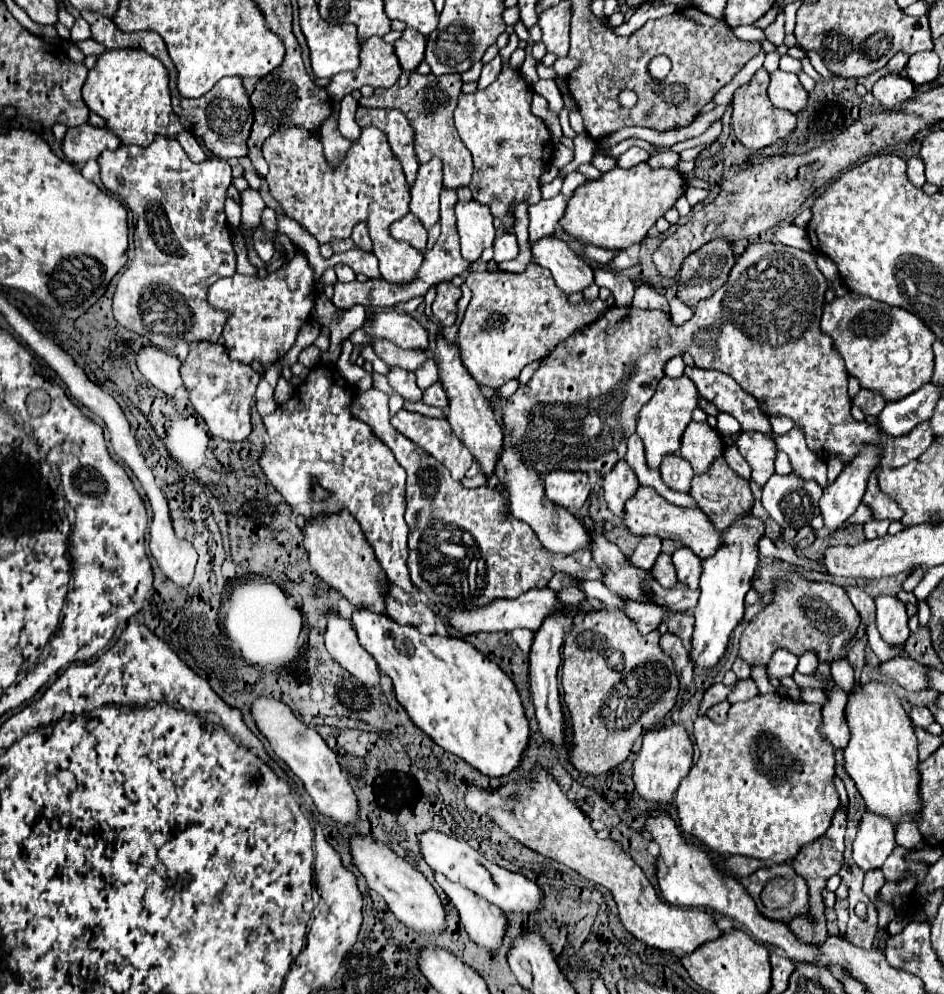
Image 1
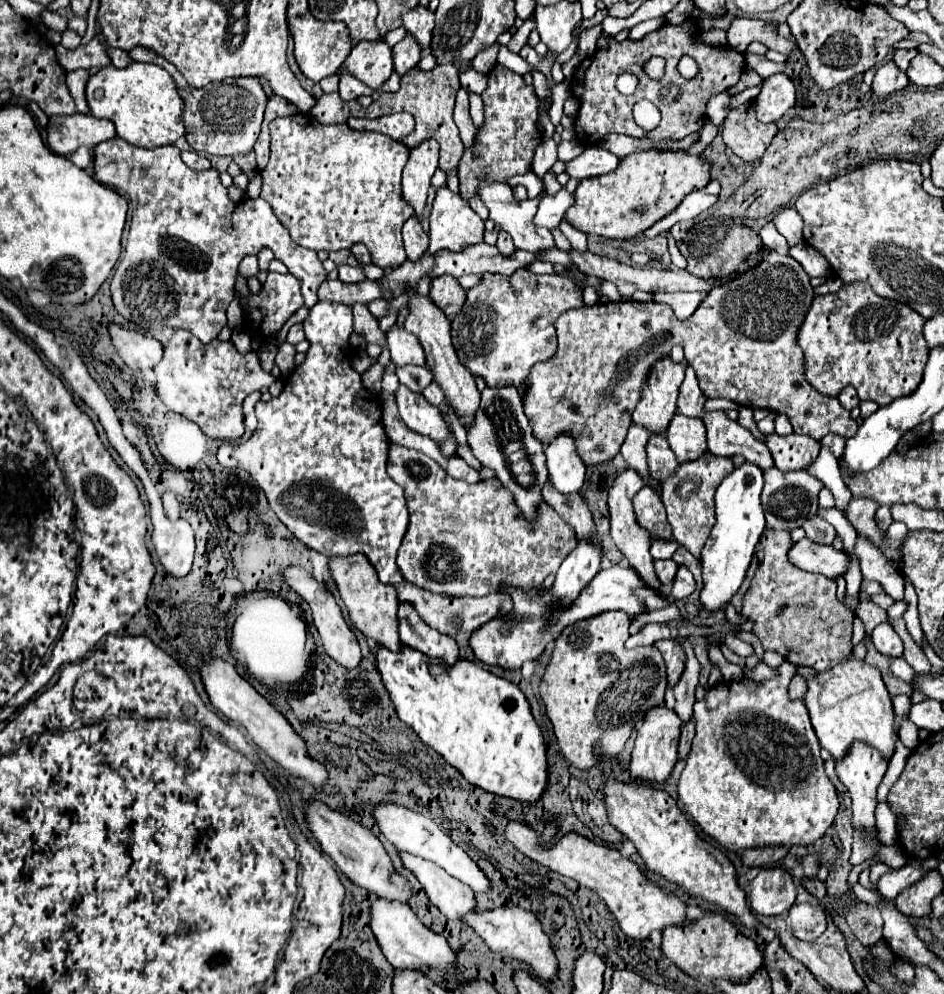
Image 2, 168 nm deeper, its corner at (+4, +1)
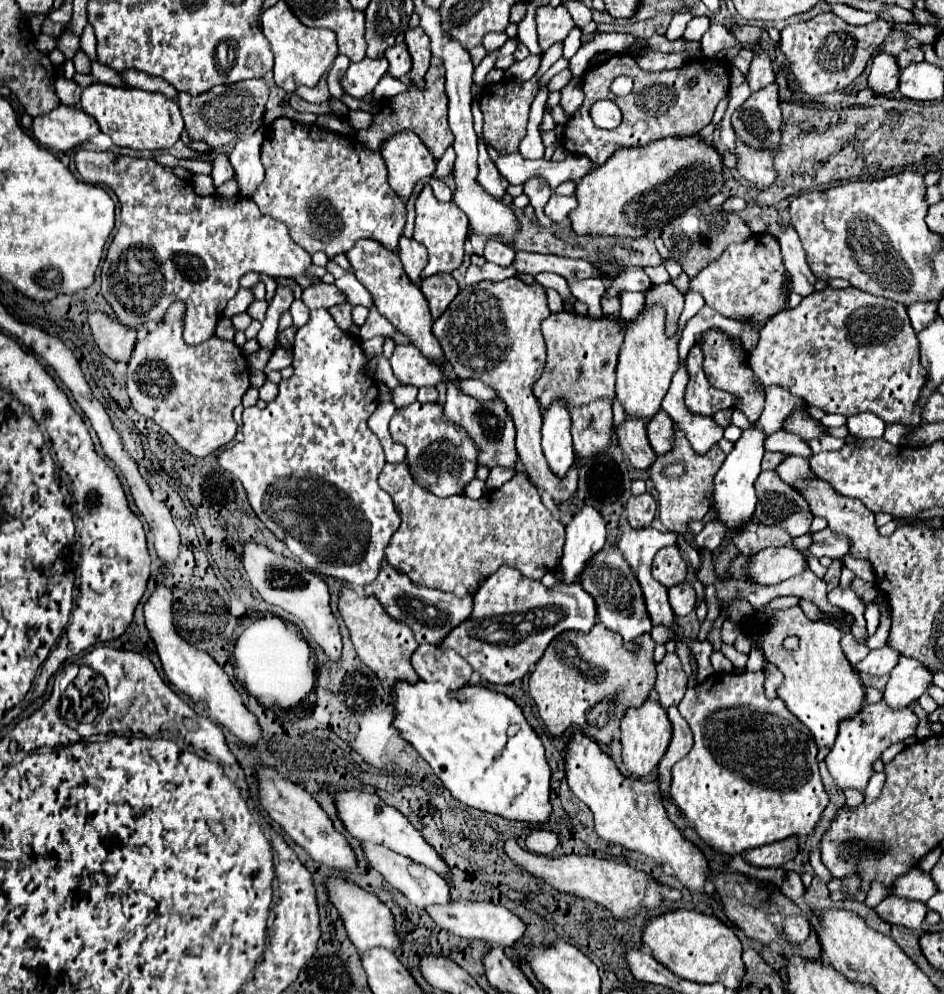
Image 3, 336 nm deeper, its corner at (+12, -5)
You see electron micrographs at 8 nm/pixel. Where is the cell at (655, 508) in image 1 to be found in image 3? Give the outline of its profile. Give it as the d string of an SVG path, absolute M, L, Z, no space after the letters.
M643 493L639 497L629 497L629 501L625 505L629 525L635 529L649 527L653 517L655 517L655 509L657 509L657 503L649 493Z

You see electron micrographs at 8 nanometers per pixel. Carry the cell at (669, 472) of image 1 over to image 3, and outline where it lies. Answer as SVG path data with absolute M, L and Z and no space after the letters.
M627 417L627 421L617 429L617 437L621 449L627 453L635 469L647 471L657 459L657 453L647 439L647 427L643 421L633 421L631 417Z

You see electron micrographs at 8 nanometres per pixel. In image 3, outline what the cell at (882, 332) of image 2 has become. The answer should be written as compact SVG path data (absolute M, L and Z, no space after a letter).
M855 287L823 289L807 295L795 309L783 309L759 331L759 343L749 353L749 365L765 387L777 385L795 397L801 397L809 407L821 407L827 413L851 417L861 411L871 411L885 423L919 425L917 397L925 383L925 369L919 363L919 341L909 325L907 309L901 303L885 297L875 297Z

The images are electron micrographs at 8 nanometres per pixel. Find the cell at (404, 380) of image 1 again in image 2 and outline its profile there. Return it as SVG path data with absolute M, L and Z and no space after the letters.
M399 387L397 393L397 405L399 405L399 415L403 419L403 423L421 435L431 437L447 457L453 457L457 451L457 441L453 437L453 433L449 431L441 409L433 407L431 403L427 403L427 399L423 395L417 395L413 391L409 391L407 387Z

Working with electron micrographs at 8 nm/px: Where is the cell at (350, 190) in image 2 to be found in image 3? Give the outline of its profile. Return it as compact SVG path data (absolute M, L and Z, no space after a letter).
M279 117L265 129L261 163L265 167L265 181L251 199L257 203L263 215L285 223L291 239L309 255L323 251L329 259L333 259L335 255L347 253L359 239L373 239L389 251L397 251L407 211L405 203L387 183L387 165L381 153L367 149L355 137L321 129L317 123L305 125L287 117Z

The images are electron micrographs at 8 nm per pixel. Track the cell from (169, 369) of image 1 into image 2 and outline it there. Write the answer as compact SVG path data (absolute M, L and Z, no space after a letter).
M117 323L107 325L109 337L113 347L117 349L119 357L137 371L153 369L153 365L161 359L161 343L147 331L127 329Z

